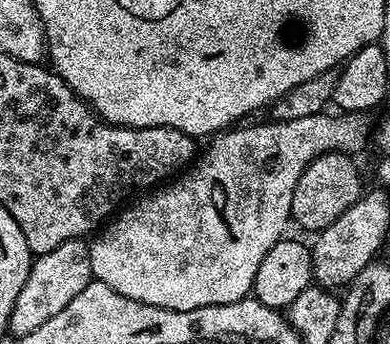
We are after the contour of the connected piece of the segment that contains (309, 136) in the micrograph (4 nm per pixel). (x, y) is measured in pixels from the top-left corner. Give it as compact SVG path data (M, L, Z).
M322 113L315 117L295 117L291 121L268 121L269 123L257 123L254 127L245 127L246 125L237 125L232 129L226 129L212 140L209 148L202 150L196 156L195 162L180 177L166 182L160 189L152 193L145 193L136 201L130 202L124 209L118 210L96 232L95 238L89 243L89 252L91 253L91 269L93 278L98 283L107 285L115 289L115 293L123 293L123 297L131 297L131 301L139 301L143 305L155 305L163 309L172 311L190 311L200 307L210 307L211 305L227 305L240 299L246 298L253 290L255 273L259 273L259 265L263 265L263 257L269 250L276 245L286 234L285 226L291 223L291 197L295 193L295 185L299 185L299 177L303 177L303 169L315 161L315 157L326 155L332 151L343 151L347 155L356 156L357 151L365 147L365 142L371 139L371 119L365 113L336 113L329 115Z

